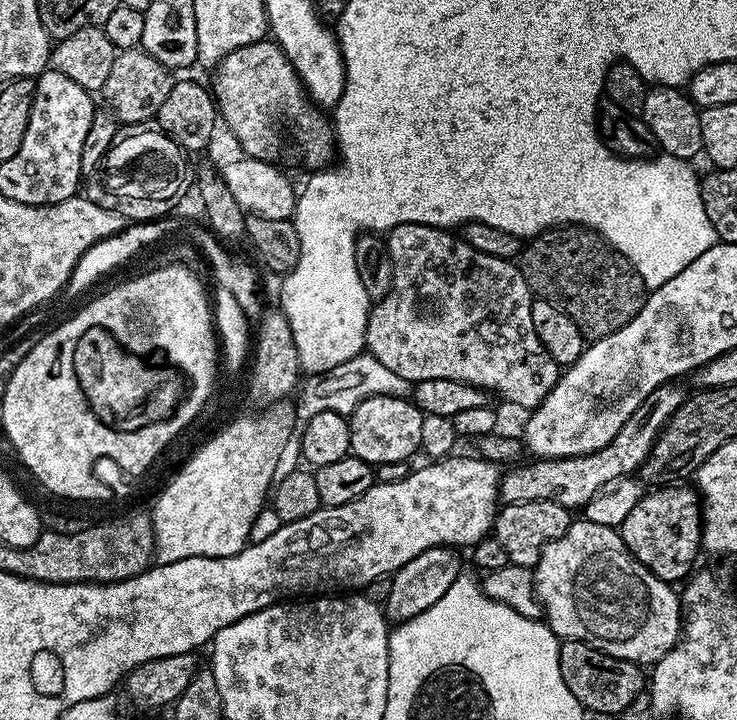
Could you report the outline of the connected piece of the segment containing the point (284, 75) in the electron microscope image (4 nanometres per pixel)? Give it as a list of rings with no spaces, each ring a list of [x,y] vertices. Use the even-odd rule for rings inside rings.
[[[265,38],[226,54],[214,75],[216,81],[210,88],[219,119],[232,127],[237,142],[244,147],[245,157],[275,161],[280,139],[285,136],[292,140],[308,170],[323,170],[333,163],[338,152],[333,121],[329,117],[327,120],[327,115],[308,99],[304,83],[275,40]]]

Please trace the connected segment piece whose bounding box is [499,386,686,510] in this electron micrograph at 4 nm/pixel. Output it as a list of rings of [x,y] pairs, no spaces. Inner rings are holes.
[[[661,386],[626,418],[626,426],[614,434],[614,439],[606,442],[602,450],[594,450],[590,454],[571,456],[562,460],[537,459],[536,464],[528,464],[525,468],[516,468],[505,475],[500,482],[499,503],[517,504],[518,502],[558,502],[558,506],[569,510],[583,509],[584,505],[594,498],[608,482],[614,478],[622,478],[639,473],[640,467],[646,462],[654,442],[664,431],[665,424],[672,419],[674,413],[684,405],[686,392],[676,386]]]

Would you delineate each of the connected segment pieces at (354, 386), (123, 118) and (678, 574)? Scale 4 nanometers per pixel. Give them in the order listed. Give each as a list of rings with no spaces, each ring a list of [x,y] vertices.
[[[367,352],[360,353],[334,370],[307,375],[297,387],[294,403],[296,419],[299,423],[309,421],[317,414],[326,412],[351,415],[361,402],[372,396],[407,397],[412,390],[411,381],[399,378],[392,370],[387,369],[378,359]]]
[[[125,48],[117,51],[114,66],[106,78],[106,86],[102,89],[102,97],[107,111],[116,117],[124,126],[144,126],[159,114],[159,107],[170,95],[174,83],[173,73],[158,58],[154,58],[143,48]]]
[[[664,486],[649,491],[641,497],[638,506],[626,514],[618,529],[630,554],[634,554],[646,570],[669,582],[683,581],[693,571],[696,555],[702,552],[702,501],[695,487],[684,487],[688,486]]]

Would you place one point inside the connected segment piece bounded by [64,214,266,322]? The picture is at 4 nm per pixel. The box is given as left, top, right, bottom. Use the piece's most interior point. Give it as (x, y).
(240, 279)

